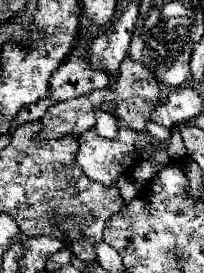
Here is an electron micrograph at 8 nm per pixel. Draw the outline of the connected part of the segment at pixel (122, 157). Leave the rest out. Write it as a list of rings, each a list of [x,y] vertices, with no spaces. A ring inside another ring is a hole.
[[[120,125],[118,139],[102,139],[94,129],[80,135],[80,151],[76,163],[82,167],[88,179],[112,185],[122,173],[130,171],[138,163],[134,149],[136,133],[126,125]]]

